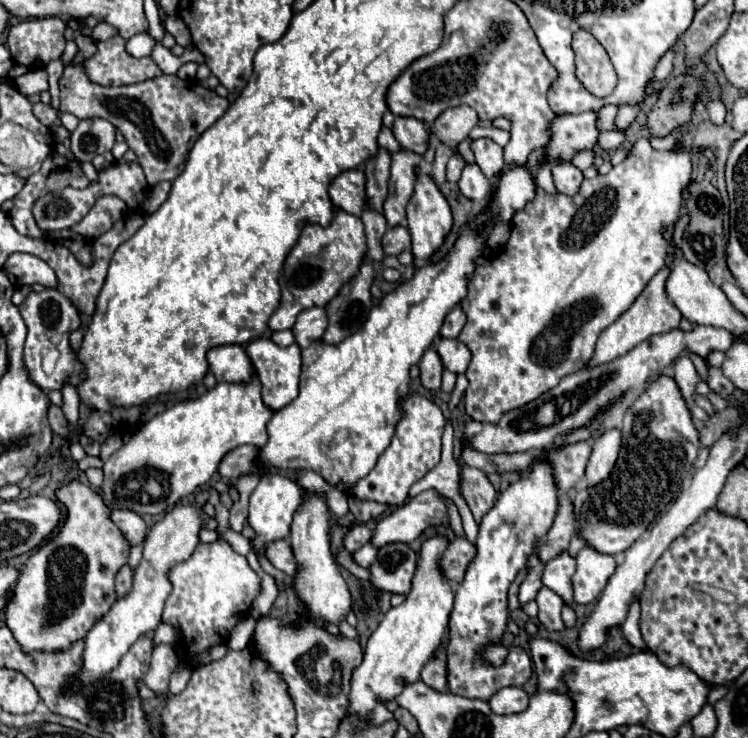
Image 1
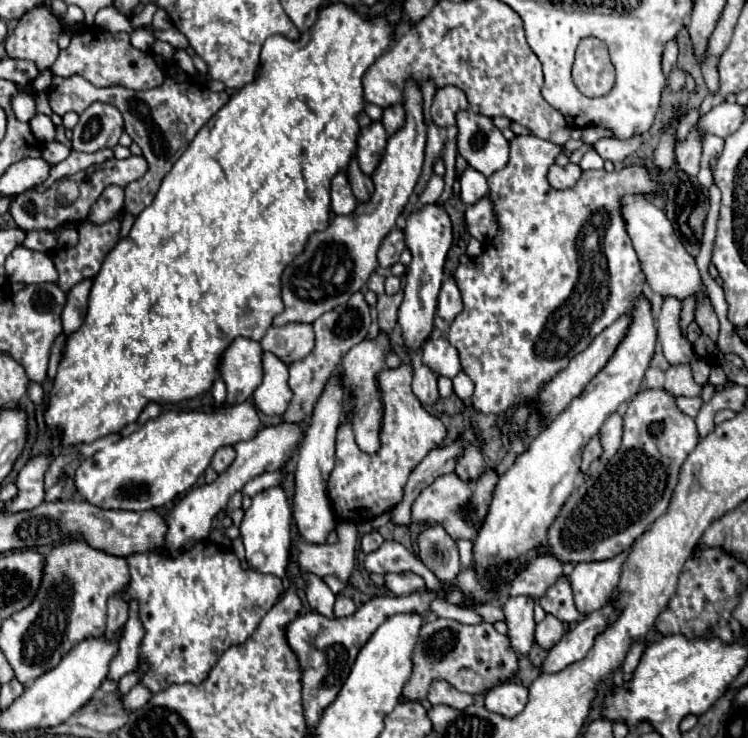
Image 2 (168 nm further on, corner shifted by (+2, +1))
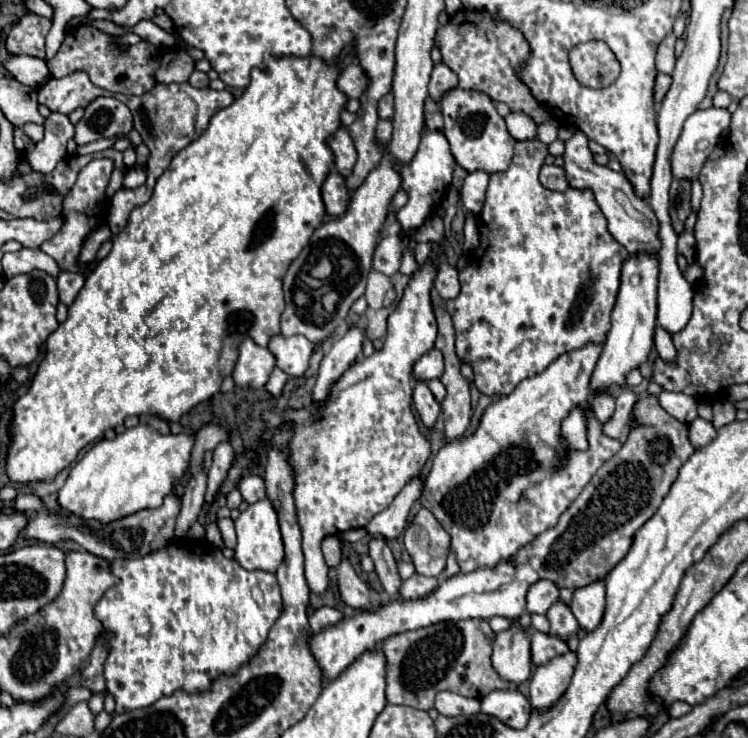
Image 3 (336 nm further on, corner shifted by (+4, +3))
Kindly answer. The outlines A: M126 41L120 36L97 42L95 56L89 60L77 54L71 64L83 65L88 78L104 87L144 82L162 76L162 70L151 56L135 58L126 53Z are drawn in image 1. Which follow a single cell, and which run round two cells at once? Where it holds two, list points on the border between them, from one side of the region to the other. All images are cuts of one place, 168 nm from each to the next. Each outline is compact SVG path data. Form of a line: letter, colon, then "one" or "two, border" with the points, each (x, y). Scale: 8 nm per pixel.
A: one

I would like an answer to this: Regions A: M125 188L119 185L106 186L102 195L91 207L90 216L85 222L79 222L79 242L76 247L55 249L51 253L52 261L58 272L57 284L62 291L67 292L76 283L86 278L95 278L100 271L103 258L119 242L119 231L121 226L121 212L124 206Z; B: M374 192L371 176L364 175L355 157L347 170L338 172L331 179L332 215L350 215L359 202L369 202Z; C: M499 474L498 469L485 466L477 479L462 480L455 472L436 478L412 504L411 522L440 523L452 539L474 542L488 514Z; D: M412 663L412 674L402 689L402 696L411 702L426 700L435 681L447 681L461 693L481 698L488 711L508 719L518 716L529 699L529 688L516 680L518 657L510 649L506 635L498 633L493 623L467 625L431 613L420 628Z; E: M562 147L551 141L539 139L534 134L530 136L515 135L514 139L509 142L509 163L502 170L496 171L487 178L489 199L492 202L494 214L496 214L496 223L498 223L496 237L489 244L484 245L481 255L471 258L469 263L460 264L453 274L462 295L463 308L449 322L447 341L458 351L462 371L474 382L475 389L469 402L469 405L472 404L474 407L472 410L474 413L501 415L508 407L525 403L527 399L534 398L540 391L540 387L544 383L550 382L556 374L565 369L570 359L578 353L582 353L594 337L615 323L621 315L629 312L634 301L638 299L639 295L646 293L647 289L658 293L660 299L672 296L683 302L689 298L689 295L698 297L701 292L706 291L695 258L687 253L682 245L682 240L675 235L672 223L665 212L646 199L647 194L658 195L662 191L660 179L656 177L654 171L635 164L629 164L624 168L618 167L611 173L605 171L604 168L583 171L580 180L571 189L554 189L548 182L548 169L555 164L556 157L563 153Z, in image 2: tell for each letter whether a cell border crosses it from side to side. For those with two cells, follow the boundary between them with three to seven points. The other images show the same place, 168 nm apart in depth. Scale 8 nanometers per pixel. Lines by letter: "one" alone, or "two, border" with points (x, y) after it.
A: two, border (119, 218), (112, 218), (101, 223), (87, 220)
B: two, border (345, 171), (351, 190), (358, 202)
C: one
D: two, border (516, 680), (502, 681), (499, 684), (495, 684), (480, 697)
E: two, border (645, 196), (627, 193), (618, 203), (621, 219), (633, 249), (637, 254), (647, 288)

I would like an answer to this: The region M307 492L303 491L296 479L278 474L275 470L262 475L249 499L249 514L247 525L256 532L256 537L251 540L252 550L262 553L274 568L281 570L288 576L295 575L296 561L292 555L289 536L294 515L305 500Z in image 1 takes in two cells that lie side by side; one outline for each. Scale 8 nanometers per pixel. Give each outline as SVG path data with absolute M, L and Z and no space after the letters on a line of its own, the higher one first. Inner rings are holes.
M275 470L262 475L249 499L249 514L247 525L256 532L256 537L251 540L252 550L262 553L268 543L276 540L289 539L294 515L305 500L307 492L303 491L296 479L278 474Z
M289 539L276 540L266 544L263 555L268 558L274 568L288 576L295 575L296 561L295 556L292 555Z

